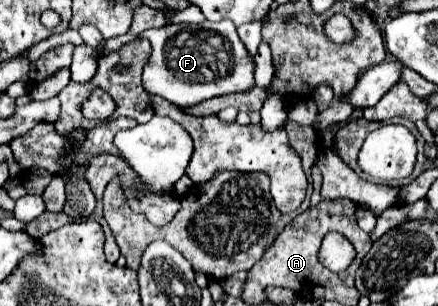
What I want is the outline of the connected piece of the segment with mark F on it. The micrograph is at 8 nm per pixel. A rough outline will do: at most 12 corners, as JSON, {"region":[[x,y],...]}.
{"region":[[231,21],[143,33],[143,87],[177,107],[247,91]]}

